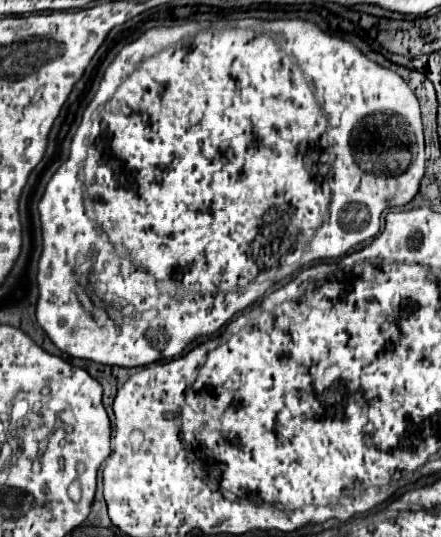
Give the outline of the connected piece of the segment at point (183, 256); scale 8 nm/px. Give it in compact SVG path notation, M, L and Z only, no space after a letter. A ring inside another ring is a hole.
M223 17L214 22L187 20L171 27L151 28L137 39L125 44L105 70L97 92L83 111L81 122L73 136L69 158L53 174L53 178L49 180L45 192L39 200L43 252L39 258L39 272L37 272L37 284L39 284L37 322L47 332L51 342L57 348L61 348L61 352L75 356L75 358L87 358L87 360L93 360L99 364L127 366L127 368L147 366L147 364L161 362L161 360L171 360L173 356L179 356L193 340L219 332L235 314L239 314L247 306L255 304L259 300L259 296L263 298L265 292L269 292L273 286L281 284L285 278L295 276L299 270L303 270L311 262L337 260L337 258L345 256L353 246L361 246L363 242L373 240L379 234L381 214L387 208L397 208L397 206L405 206L407 202L411 202L413 200L411 184L415 182L415 178L419 182L419 178L423 178L423 174L425 174L425 142L423 142L421 110L419 110L417 96L413 96L413 90L407 88L407 84L401 76L397 76L393 70L369 60L353 42L349 42L341 36L333 36L333 34L321 30L315 22L301 20L301 18L229 20L227 17ZM301 68L303 68L305 76L313 80L315 96L313 96L313 84L309 84L309 80L305 80L305 76L301 74ZM317 100L323 104L323 108L329 114L329 136L331 136L329 140L327 140L327 128L325 128L325 112L321 112L321 104L317 104ZM113 252L117 254L117 258L123 258L121 260L123 266L125 266L125 258L127 258L135 266L141 266L143 272L149 272L149 274L137 274L139 272L137 268L129 268L129 282L127 282L127 278L121 278L121 270L115 268L113 264L109 264L109 260L115 258ZM95 260L103 260L101 262L103 268L115 268L115 270L109 272L111 280L109 280L109 288L105 286L103 300L97 300L95 312L87 312L75 294L75 286L77 286L75 274L81 272L81 264L87 264L87 268L89 268L89 270L85 268L85 274L93 272Z

